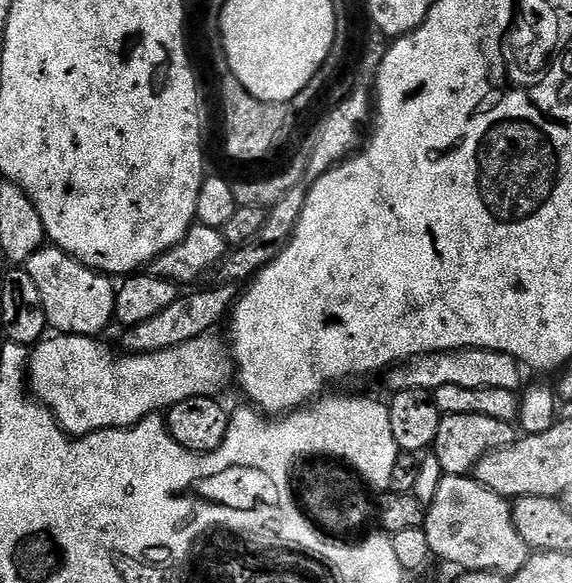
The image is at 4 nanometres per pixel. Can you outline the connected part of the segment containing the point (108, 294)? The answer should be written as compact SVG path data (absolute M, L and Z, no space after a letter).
M55 246L39 248L34 258L28 260L26 270L38 282L49 329L66 336L99 337L100 332L107 330L108 323L113 323L118 289L113 277L88 268Z

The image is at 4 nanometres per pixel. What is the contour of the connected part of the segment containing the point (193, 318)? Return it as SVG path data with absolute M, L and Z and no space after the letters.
M224 283L214 290L204 290L186 296L181 295L168 308L162 310L154 318L144 321L136 326L129 327L122 338L123 351L127 353L154 353L158 350L172 349L176 345L196 340L202 335L211 333L211 329L218 325L231 313L239 299L240 290L237 285Z

